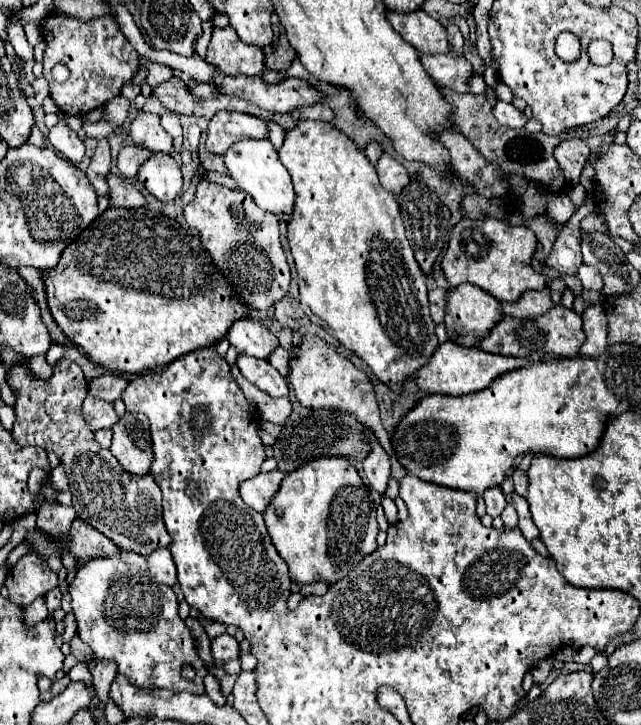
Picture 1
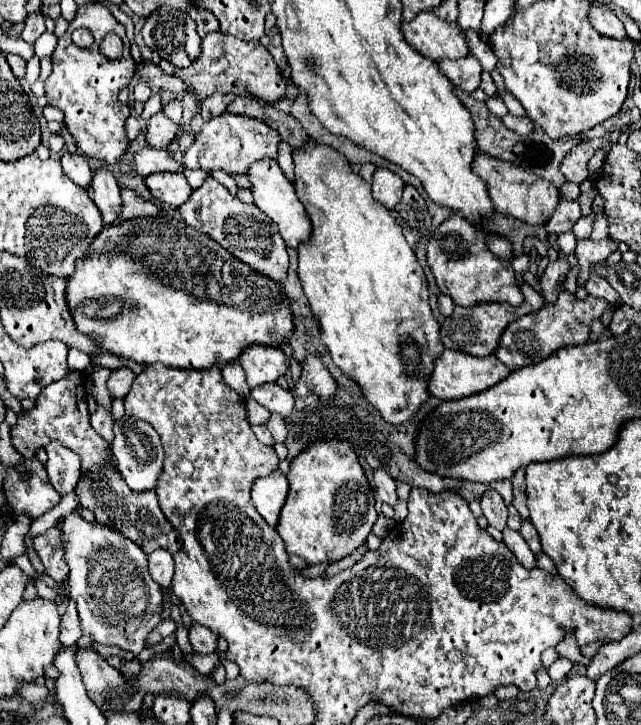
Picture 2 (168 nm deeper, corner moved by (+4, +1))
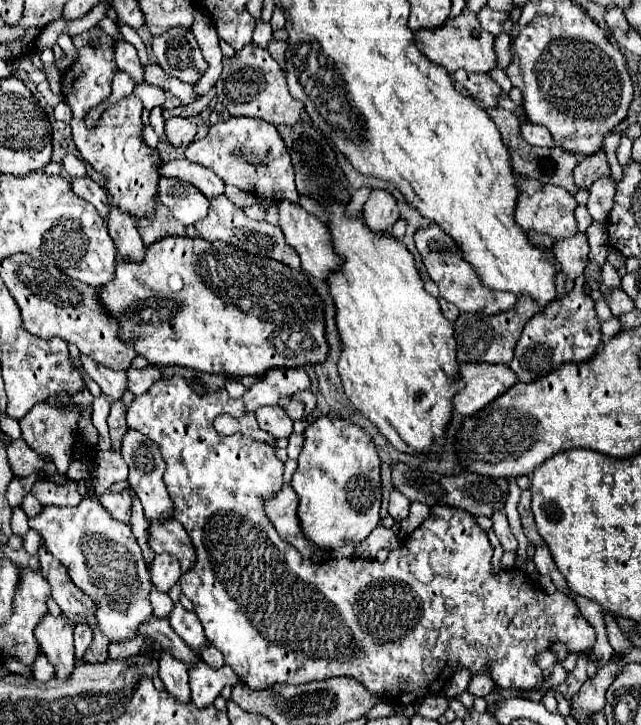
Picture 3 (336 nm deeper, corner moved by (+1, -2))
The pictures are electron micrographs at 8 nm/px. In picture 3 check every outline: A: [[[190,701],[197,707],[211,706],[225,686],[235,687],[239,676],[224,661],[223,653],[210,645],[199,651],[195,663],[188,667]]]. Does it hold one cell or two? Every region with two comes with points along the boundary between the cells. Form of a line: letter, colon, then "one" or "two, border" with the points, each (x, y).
A: two, border (198, 656), (212, 666), (226, 663)

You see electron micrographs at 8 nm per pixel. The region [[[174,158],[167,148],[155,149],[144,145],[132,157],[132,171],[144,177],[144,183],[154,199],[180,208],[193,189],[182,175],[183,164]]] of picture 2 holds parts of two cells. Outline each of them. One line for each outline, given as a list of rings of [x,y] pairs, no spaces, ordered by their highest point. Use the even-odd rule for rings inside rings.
[[[144,145],[132,157],[132,171],[144,178],[150,174],[164,171],[182,172],[183,164],[181,165],[174,158],[173,153],[167,148],[155,149]]]
[[[158,172],[144,178],[144,183],[154,199],[180,208],[192,194],[190,185],[182,172]]]

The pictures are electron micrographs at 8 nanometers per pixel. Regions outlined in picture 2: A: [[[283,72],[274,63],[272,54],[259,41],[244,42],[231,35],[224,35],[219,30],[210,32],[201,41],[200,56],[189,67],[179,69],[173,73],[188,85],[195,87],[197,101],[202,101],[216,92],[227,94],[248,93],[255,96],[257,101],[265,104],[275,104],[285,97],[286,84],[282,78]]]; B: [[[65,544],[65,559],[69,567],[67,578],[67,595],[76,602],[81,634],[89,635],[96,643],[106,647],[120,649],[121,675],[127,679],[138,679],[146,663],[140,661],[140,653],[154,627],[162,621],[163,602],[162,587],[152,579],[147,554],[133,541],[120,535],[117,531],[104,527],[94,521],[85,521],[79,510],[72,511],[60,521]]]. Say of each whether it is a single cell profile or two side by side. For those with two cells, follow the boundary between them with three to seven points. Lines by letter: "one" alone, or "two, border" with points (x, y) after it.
A: one
B: one

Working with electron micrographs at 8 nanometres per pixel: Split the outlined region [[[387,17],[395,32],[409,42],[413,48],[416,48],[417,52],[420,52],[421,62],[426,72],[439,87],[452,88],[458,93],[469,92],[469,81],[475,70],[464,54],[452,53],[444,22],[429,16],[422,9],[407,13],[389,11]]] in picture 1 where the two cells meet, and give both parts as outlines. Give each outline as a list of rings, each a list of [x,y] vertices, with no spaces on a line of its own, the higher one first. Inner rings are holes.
[[[424,10],[407,13],[389,11],[387,17],[395,32],[416,48],[421,55],[451,52],[452,46],[444,22],[429,16]]]
[[[464,54],[421,55],[421,62],[439,87],[452,88],[458,93],[469,92],[469,81],[475,70]]]

